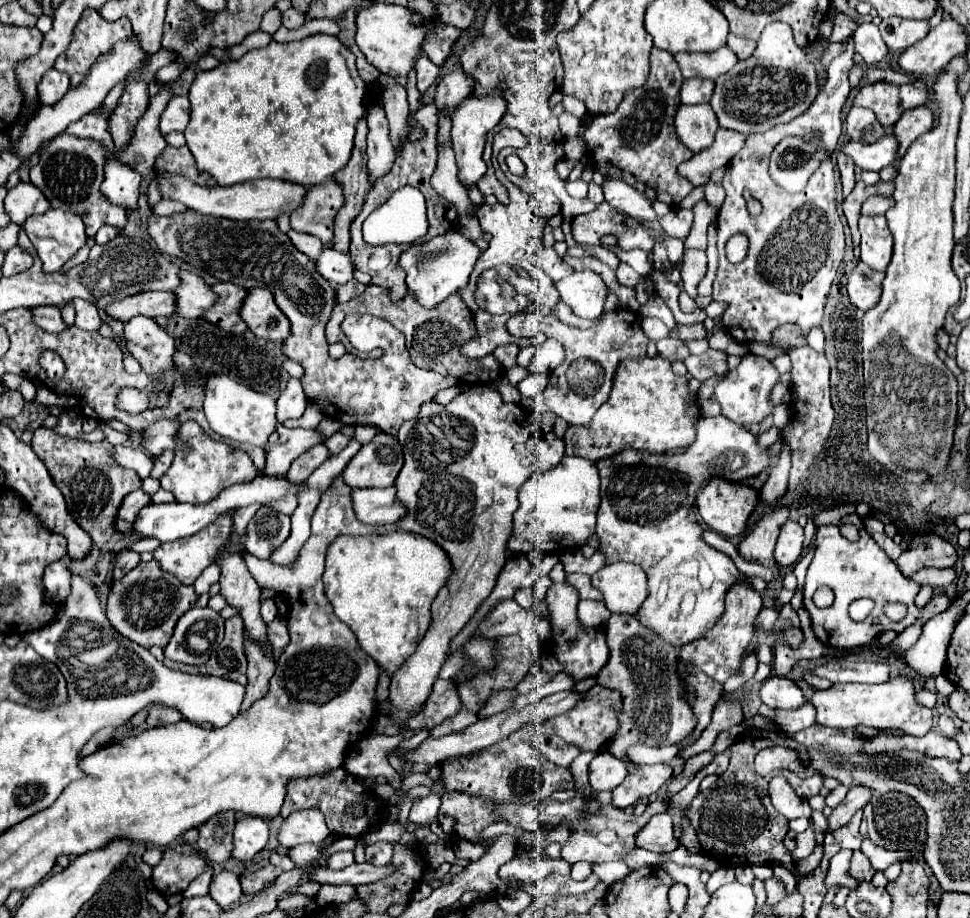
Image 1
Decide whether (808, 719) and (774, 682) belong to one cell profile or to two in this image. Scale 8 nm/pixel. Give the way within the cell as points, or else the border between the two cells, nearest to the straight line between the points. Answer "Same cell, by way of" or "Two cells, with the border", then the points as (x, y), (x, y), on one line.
Two cells, with the border (763, 704), (780, 710), (795, 710), (799, 707), (802, 707), (803, 703), (807, 702)

